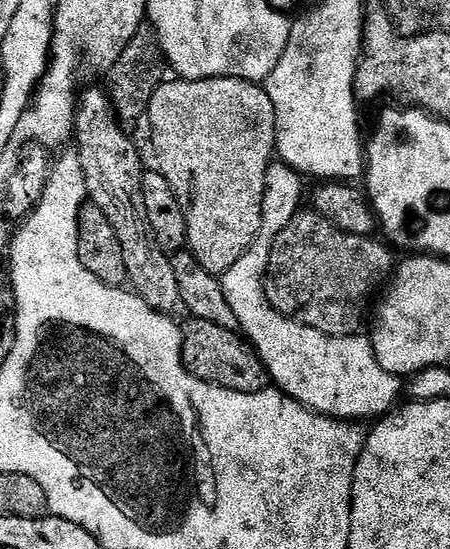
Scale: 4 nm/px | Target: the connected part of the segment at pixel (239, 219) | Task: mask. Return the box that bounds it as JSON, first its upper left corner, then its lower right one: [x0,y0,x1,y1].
[147,76,277,274]

